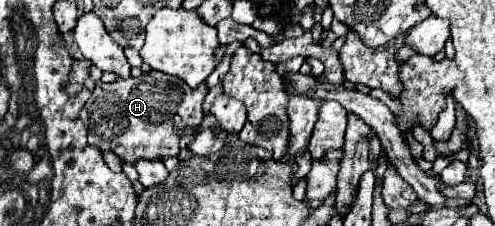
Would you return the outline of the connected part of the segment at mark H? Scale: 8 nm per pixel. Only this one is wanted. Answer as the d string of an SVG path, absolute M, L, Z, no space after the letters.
M158 70L142 74L142 78L118 78L112 84L96 86L90 100L80 110L80 118L88 128L88 144L98 146L100 150L112 150L128 164L134 164L140 158L178 156L178 130L200 126L206 92L206 84L192 90L190 86L184 86L180 78L160 74Z

